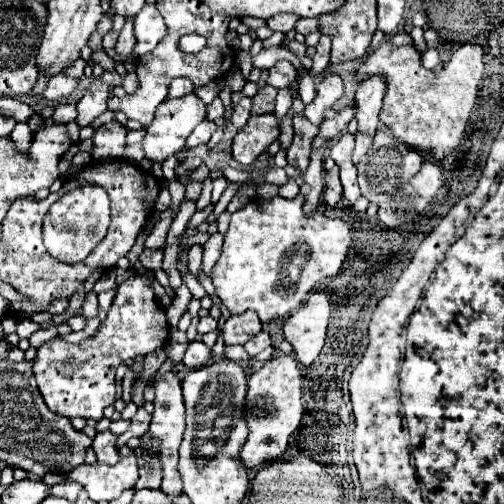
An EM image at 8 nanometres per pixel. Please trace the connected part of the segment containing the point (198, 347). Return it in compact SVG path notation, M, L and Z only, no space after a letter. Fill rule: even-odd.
M201 340L191 342L183 356L183 364L191 370L197 370L197 368L209 364L209 360L211 360L211 348L207 344L203 344Z

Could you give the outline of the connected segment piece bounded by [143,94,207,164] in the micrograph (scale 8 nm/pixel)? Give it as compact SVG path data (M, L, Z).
M187 94L183 98L167 98L165 104L161 104L161 108L157 108L153 122L147 126L147 134L143 138L143 152L145 158L151 162L163 162L167 156L173 156L175 152L179 152L185 146L187 136L193 132L193 128L203 122L207 116L205 104L201 98L197 98L195 94Z

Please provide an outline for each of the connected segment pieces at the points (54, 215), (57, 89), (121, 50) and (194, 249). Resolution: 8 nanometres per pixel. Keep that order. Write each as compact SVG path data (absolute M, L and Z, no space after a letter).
M87 184L63 194L45 216L43 240L47 252L65 264L83 262L85 256L93 252L93 246L105 238L109 228L109 212L109 196L101 186Z
M53 76L53 80L49 80L43 96L47 100L59 100L59 98L65 98L69 96L75 88L79 86L79 78L71 78L71 76Z
M127 18L125 22L125 28L119 32L119 40L117 40L117 54L121 58L127 58L131 56L131 50L133 50L133 44L135 44L135 36L133 36L133 18Z
M200 245L192 246L188 254L188 267L197 278L197 271L202 265L202 252L203 248Z

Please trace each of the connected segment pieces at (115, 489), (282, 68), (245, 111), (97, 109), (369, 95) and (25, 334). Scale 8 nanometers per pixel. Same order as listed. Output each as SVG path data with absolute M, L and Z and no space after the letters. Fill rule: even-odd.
M121 446L119 462L115 466L107 464L81 464L71 472L49 472L41 478L43 484L55 486L63 482L77 482L89 492L95 502L115 500L123 490L131 488L139 480L137 456L129 446Z
M281 60L281 62L277 62L277 64L269 70L267 84L273 86L273 88L285 88L285 86L289 86L289 84L295 80L295 76L297 76L295 68L293 68L287 60Z
M243 96L241 100L239 100L239 104L235 106L235 110L233 110L233 116L231 116L231 124L233 126L237 126L237 128L243 128L245 126L245 122L247 122L247 118L251 116L251 98L249 96Z
M105 72L91 88L89 92L77 102L77 124L79 126L89 126L99 114L103 114L107 110L107 88L117 82L117 86L121 84L121 76L113 74L113 72Z
M371 76L369 80L359 84L359 88L357 88L359 132L371 134L371 136L377 132L383 92L385 92L385 82L379 76Z
M25 318L23 322L19 320L19 324L17 324L17 334L21 336L21 338L29 338L33 332L37 332L39 330L39 324L35 324L33 320L29 320L29 318Z

